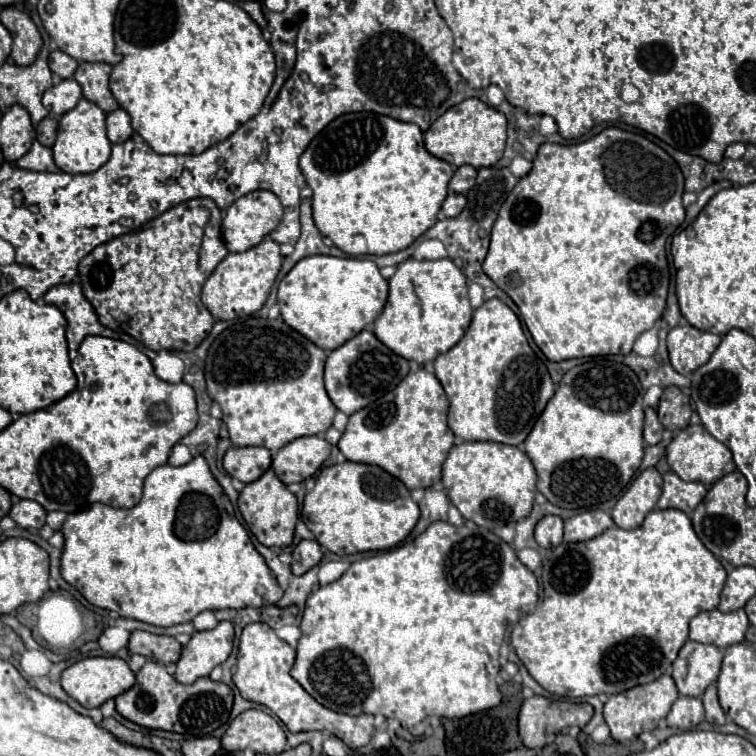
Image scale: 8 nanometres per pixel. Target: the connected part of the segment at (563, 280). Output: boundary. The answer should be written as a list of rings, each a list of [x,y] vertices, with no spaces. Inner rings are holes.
[[[608,127],[602,133],[594,135],[588,141],[572,143],[572,145],[558,145],[558,143],[542,143],[538,155],[534,159],[532,171],[526,179],[520,179],[512,193],[502,203],[498,211],[498,219],[492,227],[492,241],[488,257],[482,264],[482,269],[520,309],[522,321],[526,323],[534,343],[550,361],[564,361],[572,357],[596,357],[596,355],[628,355],[636,337],[654,327],[658,317],[666,307],[666,293],[670,283],[670,271],[666,261],[666,241],[668,237],[684,223],[684,177],[678,169],[676,161],[656,143],[648,141],[646,137],[624,131],[618,127]]]

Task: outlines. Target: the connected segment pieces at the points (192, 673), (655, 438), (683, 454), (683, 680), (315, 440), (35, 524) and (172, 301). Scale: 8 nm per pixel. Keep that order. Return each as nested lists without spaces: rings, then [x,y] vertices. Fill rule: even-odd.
[[[220,621],[210,631],[196,631],[182,649],[176,679],[180,679],[180,683],[194,683],[200,677],[208,677],[216,665],[228,659],[232,645],[234,629],[230,621]]]
[[[648,407],[646,409],[646,421],[644,421],[644,441],[648,445],[656,445],[656,443],[660,443],[662,433],[664,433],[664,427],[662,427],[656,411]]]
[[[688,425],[686,429],[680,429],[666,449],[666,459],[680,479],[700,481],[704,485],[712,485],[714,481],[718,481],[718,477],[724,477],[726,473],[736,471],[730,449],[718,439],[714,439],[702,425]]]
[[[686,641],[672,665],[672,679],[676,681],[680,695],[702,697],[706,687],[716,681],[720,663],[722,649],[718,649],[716,645]]]
[[[322,435],[298,437],[284,445],[272,459],[272,469],[285,485],[312,477],[330,455],[330,443]]]
[[[22,499],[16,505],[12,505],[8,517],[24,529],[40,529],[46,523],[46,511],[42,509],[42,505],[30,499]]]
[[[202,197],[178,203],[142,227],[116,237],[110,243],[98,245],[80,261],[78,275],[84,295],[94,305],[98,321],[104,327],[124,331],[152,351],[194,351],[214,325],[214,317],[200,301],[200,291],[226,255],[228,249],[222,241],[222,213],[212,199]]]

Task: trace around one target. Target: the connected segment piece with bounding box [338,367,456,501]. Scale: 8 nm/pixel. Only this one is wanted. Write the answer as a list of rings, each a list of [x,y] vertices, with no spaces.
[[[420,367],[418,371],[408,373],[394,391],[350,415],[346,431],[338,441],[338,449],[348,461],[378,465],[398,477],[408,489],[414,489],[412,499],[420,501],[424,489],[440,481],[442,463],[456,443],[454,433],[446,425],[446,413],[448,399],[440,381],[434,373]]]

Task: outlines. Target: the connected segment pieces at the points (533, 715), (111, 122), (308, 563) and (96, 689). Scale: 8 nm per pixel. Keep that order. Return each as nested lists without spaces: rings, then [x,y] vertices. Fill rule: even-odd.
[[[534,695],[532,699],[526,699],[520,707],[518,727],[520,727],[520,739],[526,747],[544,747],[546,745],[546,709],[550,705],[550,699]]]
[[[116,109],[114,113],[108,113],[106,125],[108,125],[108,139],[112,143],[124,143],[134,133],[130,125],[130,115],[124,109]]]
[[[300,541],[292,551],[292,573],[302,575],[322,561],[322,551],[316,541]]]
[[[88,657],[62,671],[62,689],[88,709],[100,707],[104,701],[118,697],[134,685],[134,673],[124,659],[118,657]]]

